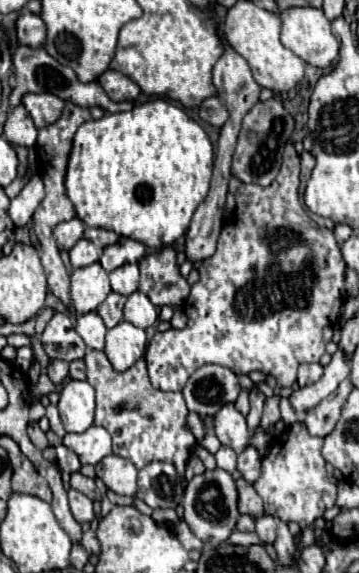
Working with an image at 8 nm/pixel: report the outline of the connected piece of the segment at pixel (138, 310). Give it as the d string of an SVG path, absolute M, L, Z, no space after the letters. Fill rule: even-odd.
M135 291L129 295L125 309L123 309L123 317L133 323L135 327L147 329L157 321L157 307L149 301L147 295Z

